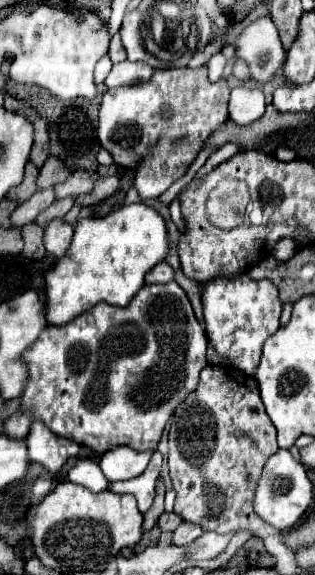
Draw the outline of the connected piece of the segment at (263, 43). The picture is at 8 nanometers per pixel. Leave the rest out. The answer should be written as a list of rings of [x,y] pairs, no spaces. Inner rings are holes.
[[[258,18],[236,40],[236,52],[248,62],[254,82],[268,82],[286,60],[286,50],[270,18]]]

